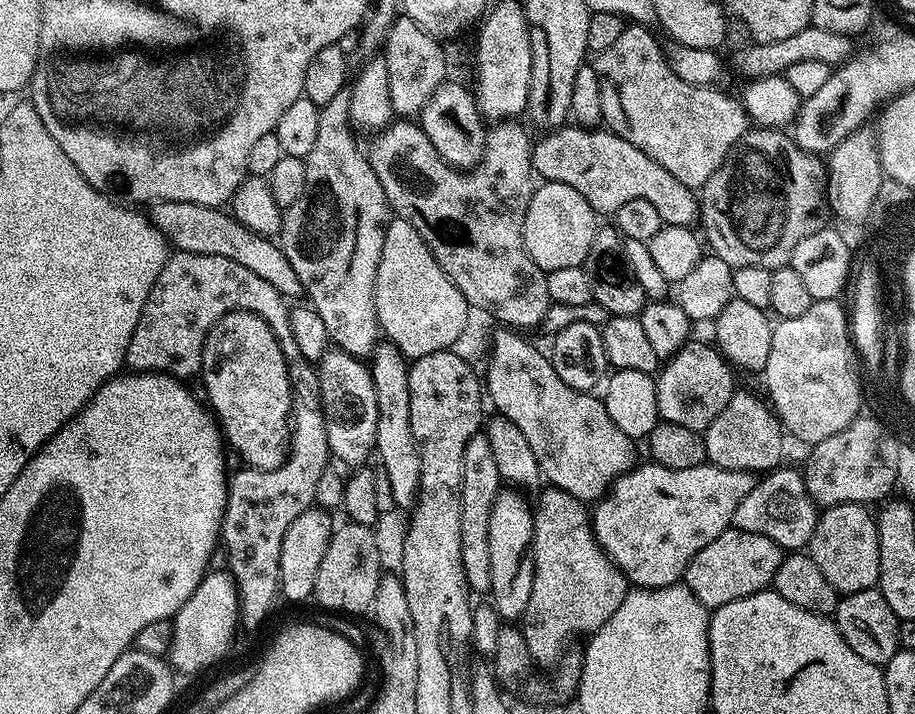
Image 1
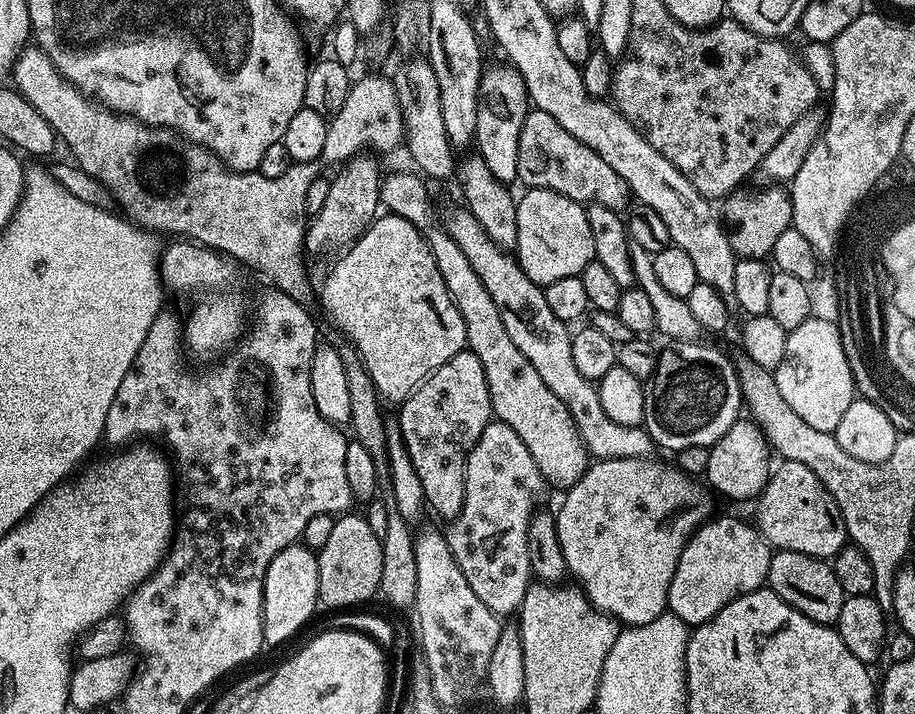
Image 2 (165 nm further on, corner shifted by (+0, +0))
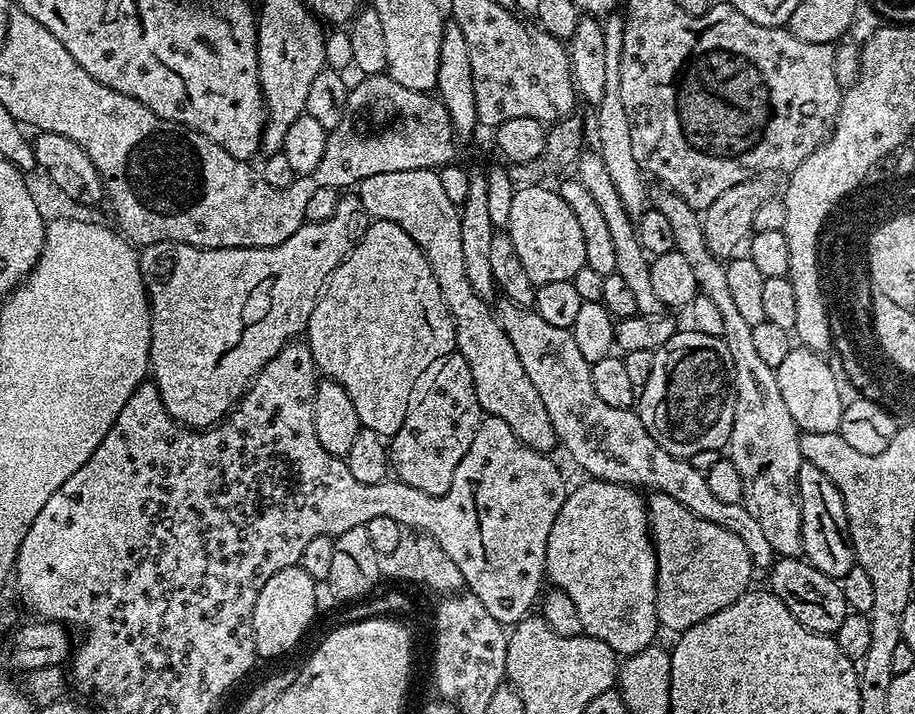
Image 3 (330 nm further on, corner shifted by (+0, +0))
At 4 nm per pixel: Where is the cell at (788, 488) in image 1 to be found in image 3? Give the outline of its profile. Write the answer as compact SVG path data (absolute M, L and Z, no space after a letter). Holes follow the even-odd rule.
M804 462L798 470L798 494L802 506L802 542L803 555L822 574L832 580L842 579L850 570L857 567L856 555L852 549L852 540L848 536L848 515L846 506L842 502L842 494L818 470L818 466Z

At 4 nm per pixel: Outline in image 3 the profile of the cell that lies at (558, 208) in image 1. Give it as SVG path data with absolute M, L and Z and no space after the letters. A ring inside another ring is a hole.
M543 183L525 184L516 188L514 203L510 205L510 218L506 234L518 250L522 261L522 270L530 274L534 285L546 282L572 281L586 266L586 242L582 242L582 229L578 227L578 218L574 218L570 206L562 202L559 191L552 192Z

